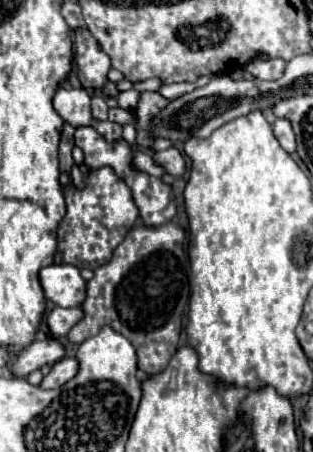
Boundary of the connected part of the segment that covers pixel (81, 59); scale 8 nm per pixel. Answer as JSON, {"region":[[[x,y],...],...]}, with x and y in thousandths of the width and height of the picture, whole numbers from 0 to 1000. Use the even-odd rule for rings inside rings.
{"region":[[[275,62],[236,71],[236,102],[243,102],[243,150],[262,190],[300,199],[326,195],[345,181],[339,164],[351,155],[351,128],[319,111],[313,93]]]}

